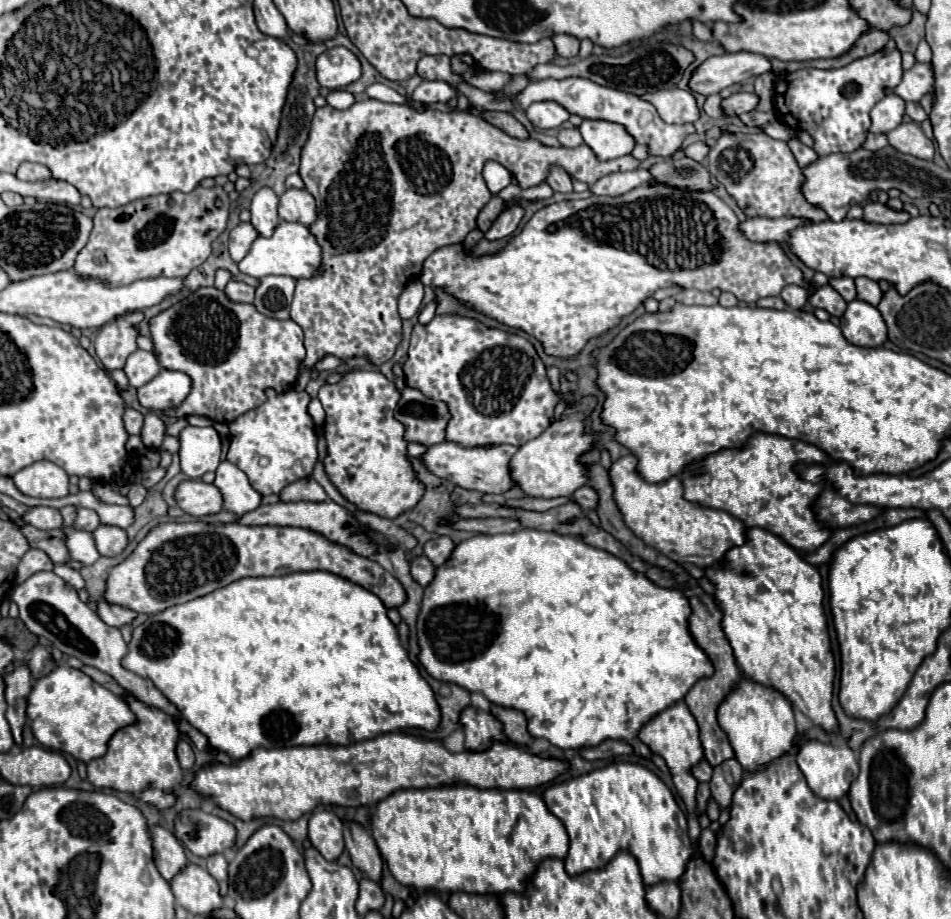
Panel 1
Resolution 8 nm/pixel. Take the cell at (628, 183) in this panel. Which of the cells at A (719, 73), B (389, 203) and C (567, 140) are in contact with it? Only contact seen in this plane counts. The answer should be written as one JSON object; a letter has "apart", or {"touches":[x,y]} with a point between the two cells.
{"A":"apart","B":{"touches":[613,172]},"C":"apart"}

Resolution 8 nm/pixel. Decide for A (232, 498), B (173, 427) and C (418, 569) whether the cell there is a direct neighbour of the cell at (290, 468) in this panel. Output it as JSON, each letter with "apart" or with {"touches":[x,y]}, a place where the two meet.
{"A":{"touches":[246,476]},"B":"apart","C":"apart"}

